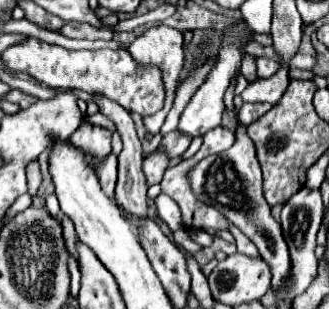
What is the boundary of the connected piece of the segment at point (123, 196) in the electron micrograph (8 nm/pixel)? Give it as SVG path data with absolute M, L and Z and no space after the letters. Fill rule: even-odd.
M95 97L99 109L103 115L109 115L109 119L115 121L117 125L117 131L123 139L123 151L119 155L119 179L117 179L117 187L115 187L115 203L129 215L133 217L141 217L145 219L147 217L147 185L143 183L143 171L141 171L141 141L137 137L137 131L135 131L135 125L133 125L133 119L129 115L127 109L119 107L119 103L111 101L111 99L99 99Z

